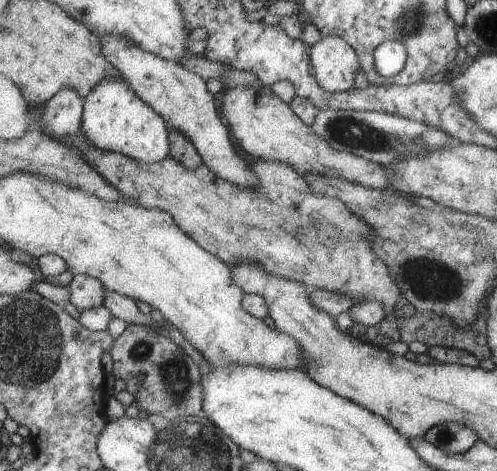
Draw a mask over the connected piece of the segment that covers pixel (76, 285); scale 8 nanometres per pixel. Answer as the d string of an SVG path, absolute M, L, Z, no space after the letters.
M75 275L69 285L70 302L79 311L104 306L106 287L101 280L88 275Z

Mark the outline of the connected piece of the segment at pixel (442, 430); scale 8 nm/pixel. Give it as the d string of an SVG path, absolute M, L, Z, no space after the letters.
M451 422L431 428L425 437L438 448L452 454L465 454L480 440L475 430Z

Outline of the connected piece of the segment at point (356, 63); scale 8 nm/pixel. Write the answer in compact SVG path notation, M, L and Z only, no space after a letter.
M325 35L317 45L310 48L310 62L319 85L333 93L349 91L354 87L357 70L362 68L358 53L347 41L336 35Z

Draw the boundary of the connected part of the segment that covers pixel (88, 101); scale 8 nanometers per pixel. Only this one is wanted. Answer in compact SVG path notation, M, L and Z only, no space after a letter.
M114 77L104 79L84 100L81 131L95 147L123 154L141 163L155 163L170 156L170 128L166 121L134 92L127 80Z

